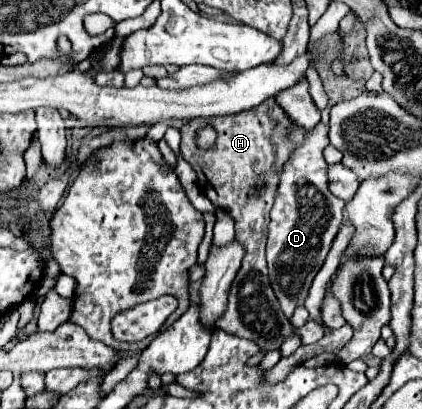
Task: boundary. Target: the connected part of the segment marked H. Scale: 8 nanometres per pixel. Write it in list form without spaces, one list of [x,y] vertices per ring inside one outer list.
[[[274,99],[264,101],[258,109],[250,109],[250,113],[238,113],[238,117],[218,117],[218,121],[208,121],[218,133],[218,141],[210,149],[202,149],[196,145],[196,131],[202,129],[200,121],[186,123],[182,133],[180,151],[182,157],[192,165],[198,175],[198,183],[206,197],[216,205],[232,213],[236,219],[236,239],[244,243],[246,255],[242,261],[242,269],[234,279],[226,313],[218,319],[218,327],[226,333],[254,341],[260,351],[268,353],[280,349],[282,341],[294,335],[292,323],[284,317],[280,303],[270,287],[268,269],[266,269],[266,233],[268,233],[268,213],[274,205],[276,187],[278,187],[278,171],[284,161],[290,159],[290,153],[300,145],[302,137],[306,137],[304,129],[294,129],[278,109]]]

